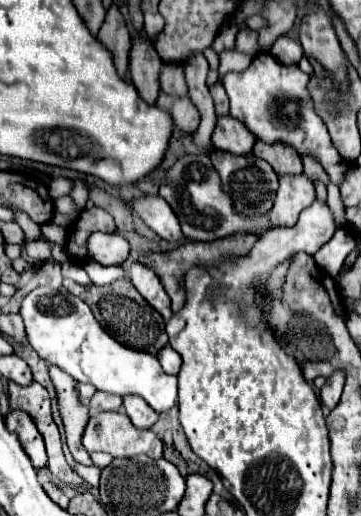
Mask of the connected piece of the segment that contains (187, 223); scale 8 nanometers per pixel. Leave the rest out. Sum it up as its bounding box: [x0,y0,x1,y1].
[159,154,269,242]

